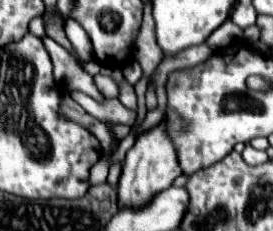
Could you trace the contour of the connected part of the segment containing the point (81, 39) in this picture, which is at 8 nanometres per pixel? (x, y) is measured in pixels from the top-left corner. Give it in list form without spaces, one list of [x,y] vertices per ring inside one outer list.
[[[71,18],[65,20],[65,34],[67,34],[67,38],[69,38],[69,42],[81,62],[87,62],[93,58],[91,56],[91,40],[89,40],[87,32],[75,20],[71,20]]]

